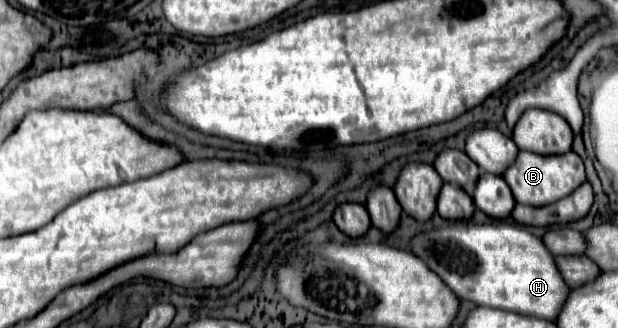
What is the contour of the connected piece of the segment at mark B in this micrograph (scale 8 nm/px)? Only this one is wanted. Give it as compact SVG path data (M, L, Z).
M519 149L515 161L505 169L503 179L509 183L517 203L539 207L539 205L549 205L551 201L557 201L567 193L571 193L575 187L579 187L581 181L585 181L585 167L579 155L573 151L561 155L539 155Z

